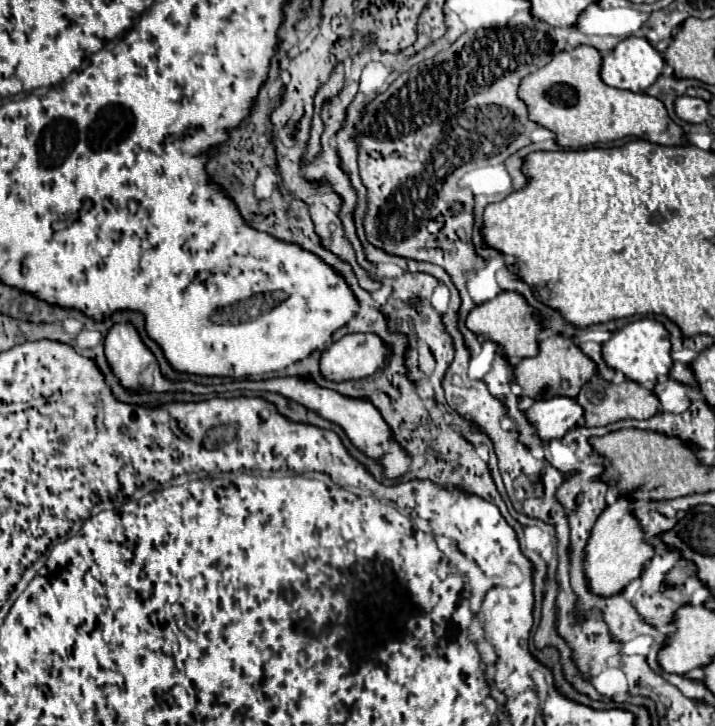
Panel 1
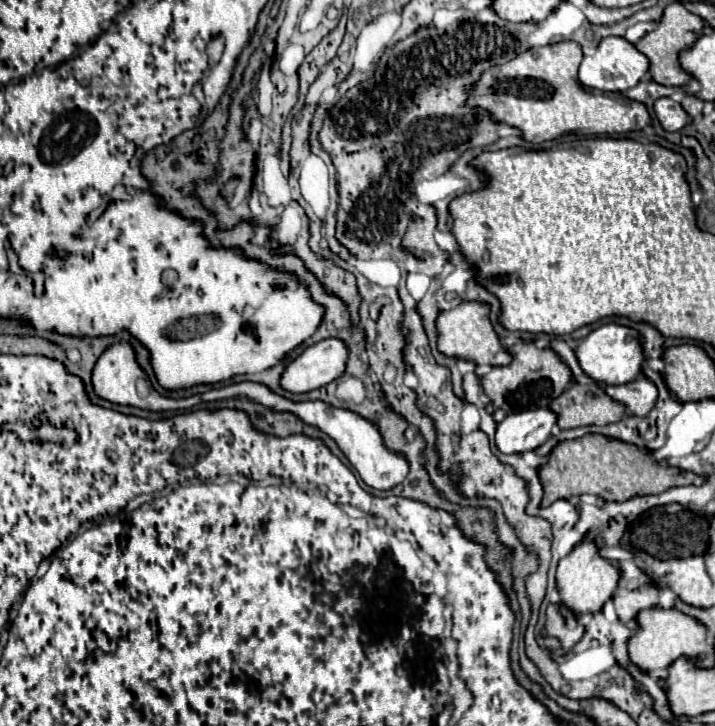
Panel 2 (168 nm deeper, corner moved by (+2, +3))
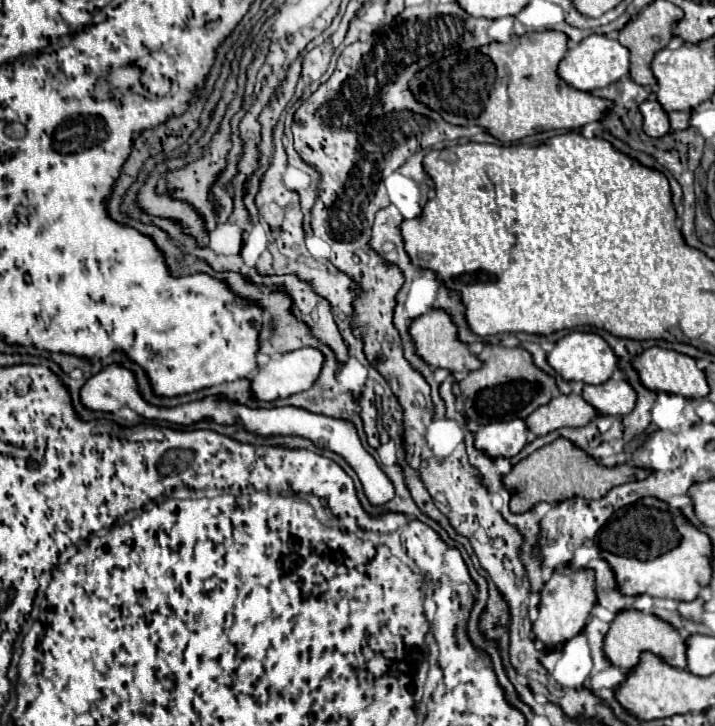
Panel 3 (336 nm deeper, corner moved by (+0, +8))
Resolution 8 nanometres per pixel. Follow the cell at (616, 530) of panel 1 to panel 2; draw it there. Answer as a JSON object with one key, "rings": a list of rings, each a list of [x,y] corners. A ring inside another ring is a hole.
{"rings":[[[585,537],[579,545],[575,545],[559,561],[557,587],[559,587],[559,595],[563,599],[563,605],[567,609],[571,609],[571,611],[577,611],[577,613],[601,611],[605,601],[613,597],[613,593],[615,593],[615,589],[619,585],[621,569],[613,561],[601,557],[599,549],[601,549],[601,545],[595,541],[595,537]]]}

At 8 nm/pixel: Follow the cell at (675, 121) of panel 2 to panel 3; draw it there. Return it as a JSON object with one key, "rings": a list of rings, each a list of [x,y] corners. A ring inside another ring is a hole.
{"rings":[[[645,100],[639,106],[639,112],[643,116],[643,132],[651,138],[661,138],[669,132],[669,120],[667,120],[667,112],[661,112],[661,108],[657,108],[655,100]]]}

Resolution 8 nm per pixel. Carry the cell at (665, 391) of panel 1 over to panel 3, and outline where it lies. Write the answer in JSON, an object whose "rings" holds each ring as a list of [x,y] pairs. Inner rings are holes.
{"rings":[[[621,370],[613,372],[613,376],[605,384],[583,386],[581,396],[599,414],[607,414],[607,416],[629,414],[633,410],[633,406],[635,406],[635,400],[637,400],[637,394],[627,384]]]}

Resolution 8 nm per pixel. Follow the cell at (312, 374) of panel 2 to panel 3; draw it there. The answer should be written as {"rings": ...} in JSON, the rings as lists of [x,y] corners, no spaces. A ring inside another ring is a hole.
{"rings":[[[301,348],[295,352],[287,352],[287,354],[275,354],[265,366],[257,366],[257,374],[251,378],[249,390],[255,400],[263,400],[263,402],[287,398],[291,394],[297,394],[309,388],[309,384],[317,380],[321,366],[323,366],[323,354],[315,348]]]}

